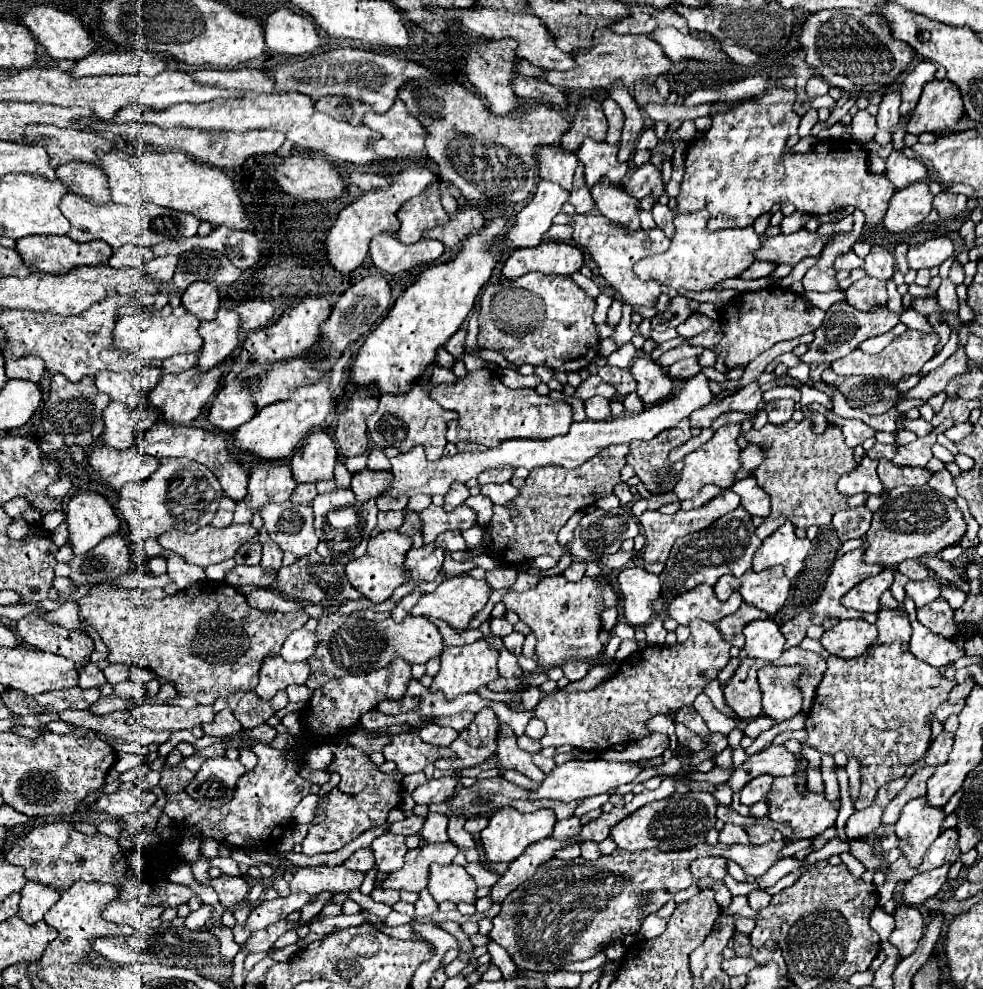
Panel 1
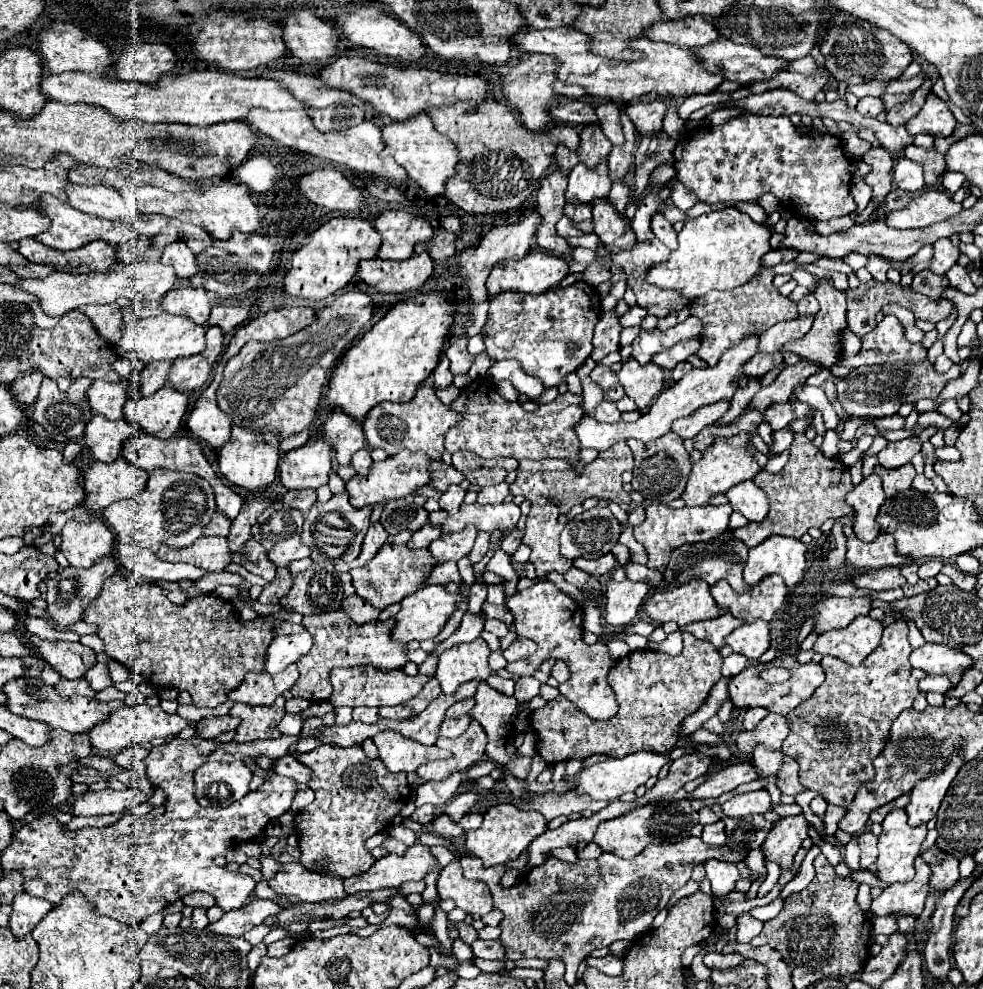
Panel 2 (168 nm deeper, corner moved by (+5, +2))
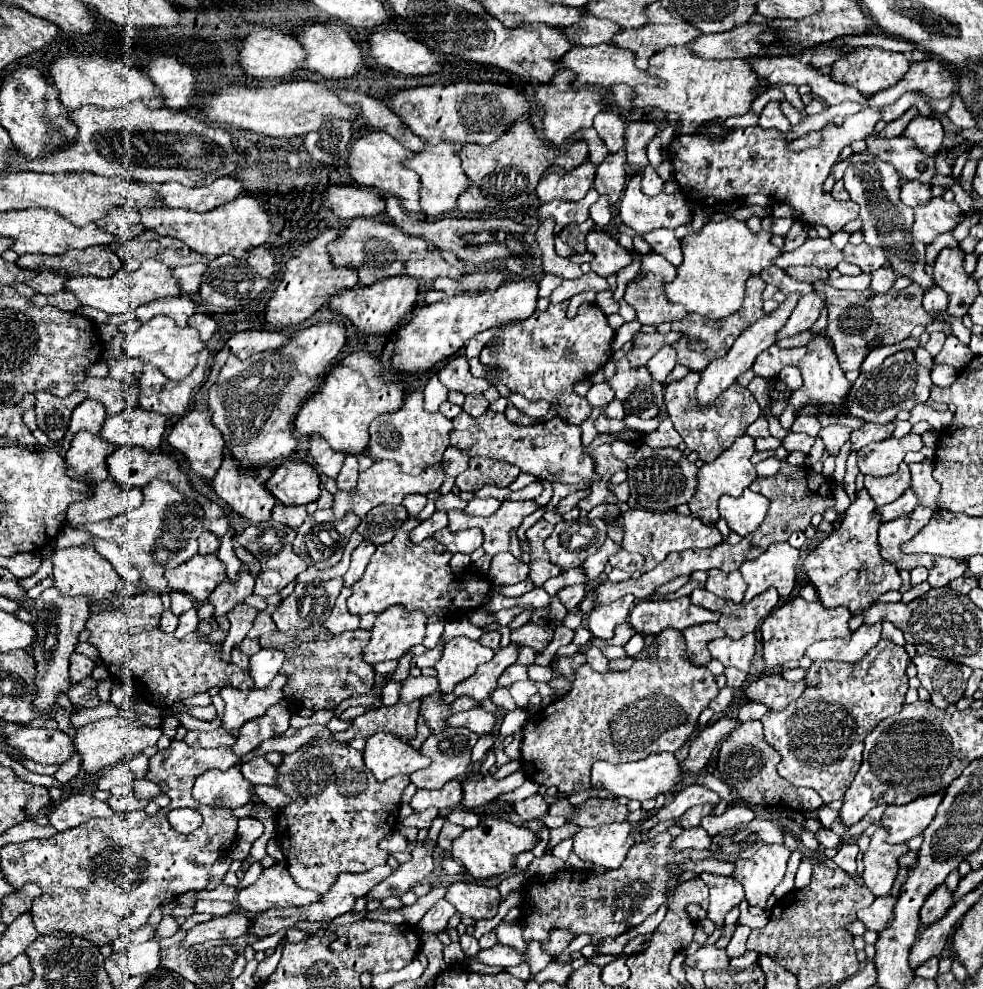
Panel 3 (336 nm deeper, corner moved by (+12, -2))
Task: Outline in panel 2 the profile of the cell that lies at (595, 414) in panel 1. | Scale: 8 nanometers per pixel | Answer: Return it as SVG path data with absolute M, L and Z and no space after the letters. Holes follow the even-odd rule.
M602 400L596 408L594 408L594 418L598 422L618 422L620 420L620 412L616 408L614 402L610 400Z

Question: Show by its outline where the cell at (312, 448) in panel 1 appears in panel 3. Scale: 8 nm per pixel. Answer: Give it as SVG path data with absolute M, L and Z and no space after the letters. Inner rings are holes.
M287 460L273 468L273 476L265 488L285 506L305 506L315 502L321 494L321 480L315 468L301 460Z

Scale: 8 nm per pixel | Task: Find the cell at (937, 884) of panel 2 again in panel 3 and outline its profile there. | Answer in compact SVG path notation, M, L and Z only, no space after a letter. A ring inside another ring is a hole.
M939 886L939 890L935 890L935 894L931 894L931 898L927 898L927 902L923 904L921 910L921 924L923 926L931 926L933 922L941 920L945 916L945 912L953 906L953 896L947 890L947 886Z

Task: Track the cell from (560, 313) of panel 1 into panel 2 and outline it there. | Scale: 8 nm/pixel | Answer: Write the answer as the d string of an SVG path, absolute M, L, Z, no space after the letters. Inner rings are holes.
M556 286L542 294L506 290L490 298L488 322L482 328L486 354L492 360L518 360L524 372L538 376L546 388L558 386L592 354L592 332L600 316L600 296L594 286ZM570 344L578 344L576 350Z

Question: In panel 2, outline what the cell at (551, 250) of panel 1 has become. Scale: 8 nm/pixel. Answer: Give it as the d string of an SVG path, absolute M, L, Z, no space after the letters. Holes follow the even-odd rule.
M532 250L524 258L502 260L494 264L490 278L486 280L488 294L494 296L502 290L522 290L540 294L558 286L568 274L568 262L560 256Z

